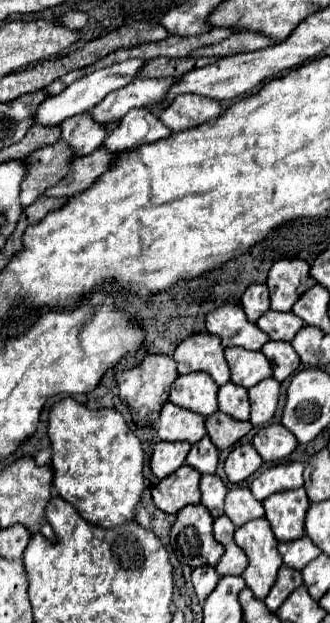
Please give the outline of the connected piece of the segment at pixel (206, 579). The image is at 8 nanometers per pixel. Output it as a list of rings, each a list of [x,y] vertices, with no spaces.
[[[203,565],[199,569],[193,569],[193,577],[191,579],[193,579],[193,587],[195,587],[195,593],[197,593],[199,601],[203,603],[213,593],[213,589],[217,587],[219,575],[217,575],[217,571],[211,565]]]

